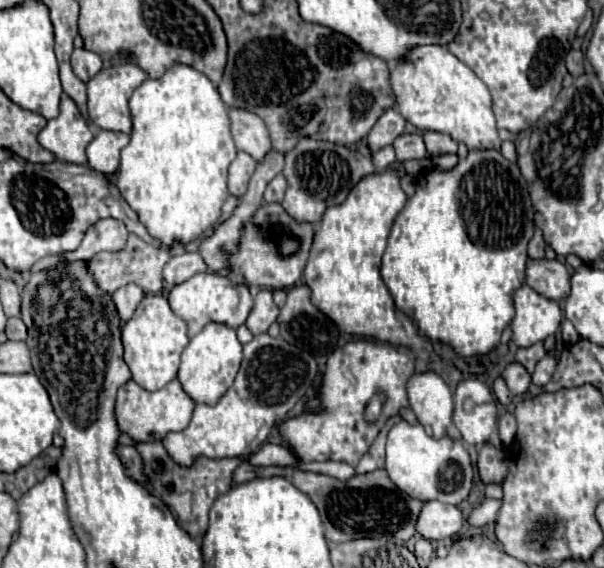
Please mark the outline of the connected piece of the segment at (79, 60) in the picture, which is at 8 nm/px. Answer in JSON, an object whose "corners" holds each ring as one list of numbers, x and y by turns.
{"corners":[[74,49,74,53,72,53,72,71,82,83,88,83,102,69,104,69,104,63,96,53,86,51,86,49]]}

